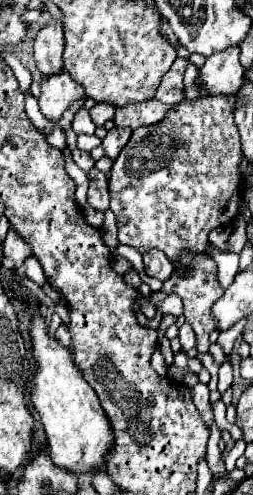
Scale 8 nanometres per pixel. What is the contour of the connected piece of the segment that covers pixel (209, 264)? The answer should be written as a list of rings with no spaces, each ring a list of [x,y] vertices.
[[[205,253],[201,255],[191,255],[191,273],[189,275],[179,275],[177,271],[171,275],[171,279],[167,279],[163,283],[163,291],[165,293],[177,293],[185,305],[185,319],[187,323],[193,327],[195,335],[197,335],[197,351],[199,353],[208,353],[210,347],[209,335],[211,331],[215,331],[215,319],[211,315],[211,305],[223,295],[223,289],[217,281],[217,265],[213,259],[209,259]]]

